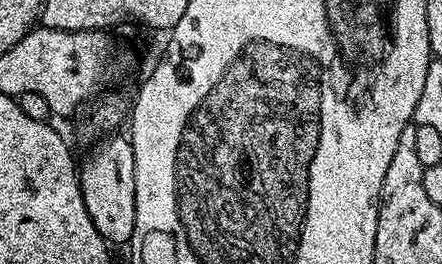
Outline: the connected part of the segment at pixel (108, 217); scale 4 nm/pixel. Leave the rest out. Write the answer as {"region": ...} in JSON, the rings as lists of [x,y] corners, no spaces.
{"region":[[[113,134],[102,144],[97,144],[93,148],[93,153],[86,158],[85,164],[80,165],[79,175],[81,178],[81,193],[83,194],[83,202],[87,206],[87,214],[91,214],[91,222],[95,222],[95,230],[99,230],[99,234],[110,245],[121,246],[128,245],[131,234],[135,230],[135,154],[133,153],[132,143],[128,139],[125,140],[121,134]]]}

